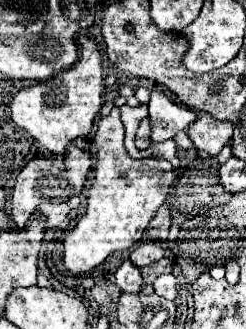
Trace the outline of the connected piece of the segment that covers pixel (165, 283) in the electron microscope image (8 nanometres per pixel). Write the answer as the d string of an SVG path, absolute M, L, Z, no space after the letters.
M159 275L155 281L153 281L153 287L155 287L155 293L165 297L165 299L175 299L175 277L173 275Z

